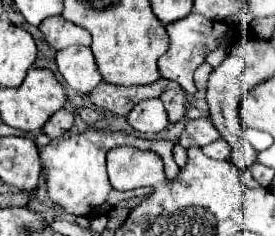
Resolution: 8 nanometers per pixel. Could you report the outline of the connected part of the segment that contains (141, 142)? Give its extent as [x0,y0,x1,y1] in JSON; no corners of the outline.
[40,127,180,217]

